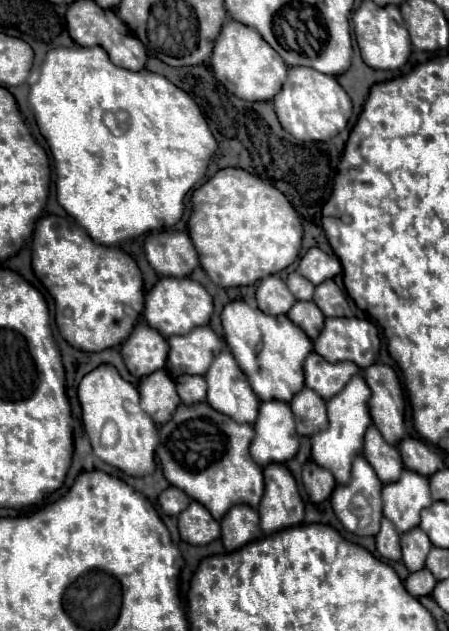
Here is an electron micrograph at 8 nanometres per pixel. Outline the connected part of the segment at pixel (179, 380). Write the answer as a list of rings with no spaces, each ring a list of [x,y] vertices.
[[[176,376],[174,378],[178,386],[178,396],[182,404],[190,406],[190,402],[204,402],[206,400],[206,382],[202,376]]]

